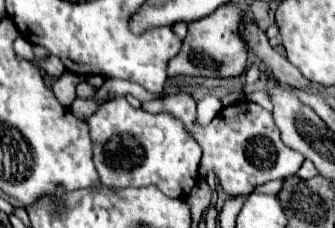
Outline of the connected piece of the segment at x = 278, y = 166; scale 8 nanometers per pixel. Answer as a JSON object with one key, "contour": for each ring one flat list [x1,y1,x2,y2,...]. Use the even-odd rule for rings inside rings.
{"contour":[[180,91,174,95,166,95,164,99,156,101,144,101,142,109,148,113,170,113,172,117,180,119,188,133,200,143,202,147,202,159,200,159,200,175,202,179,208,177,212,171,222,185,222,189,236,197,236,195,248,195,256,185,262,185,270,179,286,179,290,175,296,175,300,169,304,157,286,147,280,139,280,129,276,127,272,113,262,109,260,105,252,101,240,101,236,105,224,107,208,125,198,125,196,121,196,101]]}

